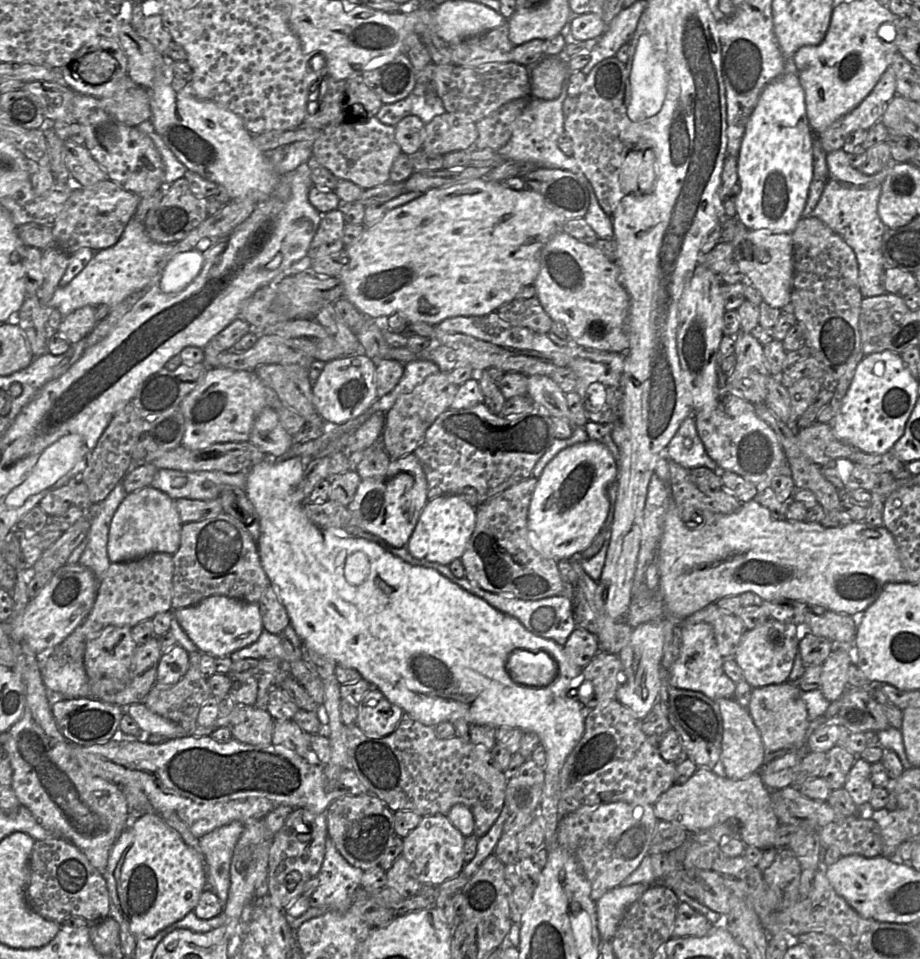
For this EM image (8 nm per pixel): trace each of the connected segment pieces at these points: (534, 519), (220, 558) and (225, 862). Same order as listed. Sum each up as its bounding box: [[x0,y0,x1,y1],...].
[[527,440,617,562],[172,514,270,610],[199,821,243,907]]

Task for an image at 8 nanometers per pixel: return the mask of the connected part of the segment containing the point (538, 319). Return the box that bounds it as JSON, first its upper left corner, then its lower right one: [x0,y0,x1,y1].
[496,285,553,334]

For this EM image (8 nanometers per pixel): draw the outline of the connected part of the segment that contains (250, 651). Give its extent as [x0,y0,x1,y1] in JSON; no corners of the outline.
[229,624,302,663]

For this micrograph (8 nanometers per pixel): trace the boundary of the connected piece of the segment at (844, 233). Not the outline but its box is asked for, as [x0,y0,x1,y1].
[811,149,891,296]

